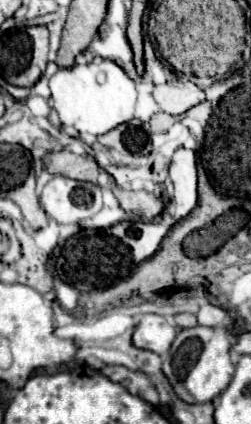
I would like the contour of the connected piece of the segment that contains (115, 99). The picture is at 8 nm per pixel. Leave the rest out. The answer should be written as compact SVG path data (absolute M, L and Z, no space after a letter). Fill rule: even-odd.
M96 61L90 65L74 65L70 69L58 69L50 77L52 107L56 109L62 127L74 129L80 135L104 135L110 129L128 123L134 117L136 89L134 81L112 61ZM118 117L118 125L114 119Z

